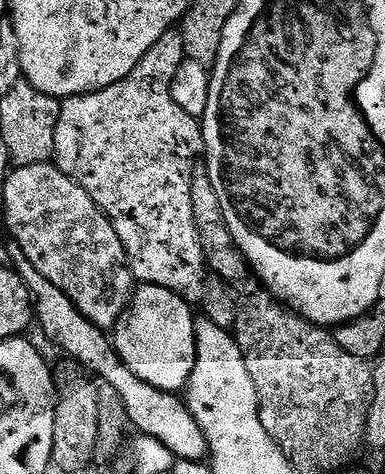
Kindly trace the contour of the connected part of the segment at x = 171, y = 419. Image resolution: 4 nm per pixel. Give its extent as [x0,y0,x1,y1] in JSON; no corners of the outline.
[37,286,206,446]

